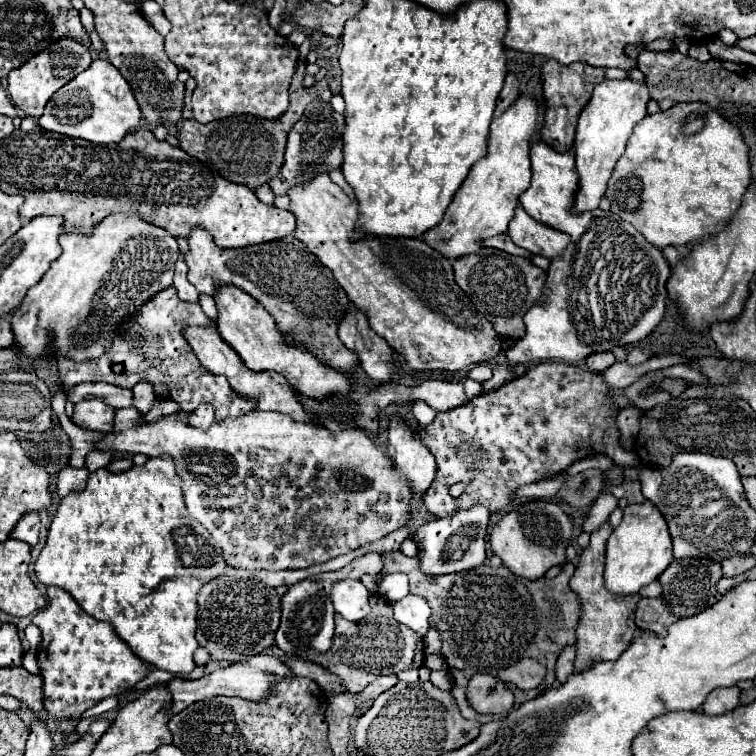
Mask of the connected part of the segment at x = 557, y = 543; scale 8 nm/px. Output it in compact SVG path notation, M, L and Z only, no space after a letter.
M533 501L533 503L519 505L511 513L507 513L491 529L489 543L491 543L493 553L503 559L503 565L507 569L511 569L519 577L537 581L551 567L565 563L565 549L571 543L571 537L573 537L573 525L559 505Z

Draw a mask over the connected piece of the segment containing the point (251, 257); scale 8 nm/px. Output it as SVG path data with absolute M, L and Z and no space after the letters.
M195 227L187 235L187 243L187 277L199 293L215 295L217 283L235 285L255 297L271 313L279 329L293 329L297 339L305 343L305 349L325 365L349 371L359 363L357 355L337 337L337 321L341 321L343 313L351 305L347 293L335 283L331 271L291 235L245 249L219 249L209 231Z

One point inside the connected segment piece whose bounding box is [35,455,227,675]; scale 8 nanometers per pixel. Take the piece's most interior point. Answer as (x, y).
(125, 547)

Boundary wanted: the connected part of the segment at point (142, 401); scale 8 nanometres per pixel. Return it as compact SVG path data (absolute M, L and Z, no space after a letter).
M141 381L133 387L133 399L135 399L135 409L139 409L141 413L147 413L153 407L155 393L151 385L147 385L147 381Z

